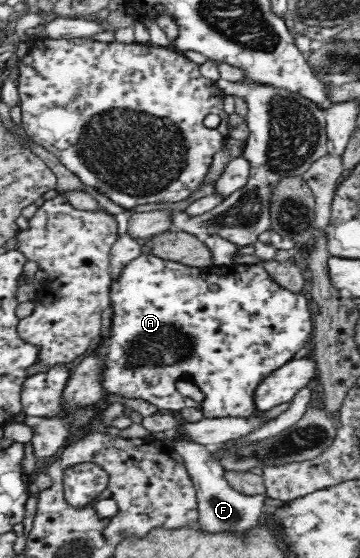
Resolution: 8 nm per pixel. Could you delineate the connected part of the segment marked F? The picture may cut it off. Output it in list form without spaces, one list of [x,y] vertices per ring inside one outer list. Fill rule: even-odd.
[[[181,439],[172,443],[175,450],[183,457],[187,472],[192,478],[197,492],[197,508],[199,517],[194,524],[198,530],[208,533],[220,533],[220,531],[238,531],[246,533],[252,527],[260,523],[265,497],[262,495],[248,496],[236,492],[225,478],[225,470],[218,460],[212,458],[211,448],[194,443],[190,440]]]

